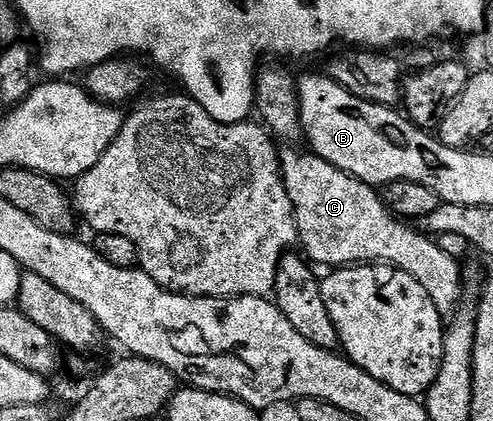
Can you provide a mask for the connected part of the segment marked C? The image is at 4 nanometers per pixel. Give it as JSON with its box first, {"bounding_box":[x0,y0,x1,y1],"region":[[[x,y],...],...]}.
{"bounding_box":[280,149,462,317],"region":[[[284,149],[280,151],[280,172],[284,178],[286,185],[286,193],[290,193],[290,201],[294,205],[294,217],[296,218],[296,234],[298,236],[299,246],[302,248],[303,254],[307,256],[313,264],[328,267],[324,269],[339,269],[349,265],[371,265],[373,263],[386,263],[389,267],[397,267],[406,273],[410,273],[410,277],[414,277],[414,281],[418,281],[418,285],[422,285],[422,289],[426,289],[426,293],[430,293],[430,301],[434,301],[434,305],[438,309],[442,317],[448,317],[455,314],[459,308],[459,301],[462,297],[462,273],[460,271],[461,264],[459,260],[447,256],[440,248],[439,242],[435,238],[429,237],[427,234],[414,231],[413,226],[405,225],[401,220],[397,219],[395,215],[389,212],[385,205],[381,192],[364,183],[361,179],[356,179],[352,175],[347,175],[342,169],[338,169],[334,165],[330,165],[330,161],[326,161],[322,157],[309,153],[307,150],[296,151],[300,149]]]}

